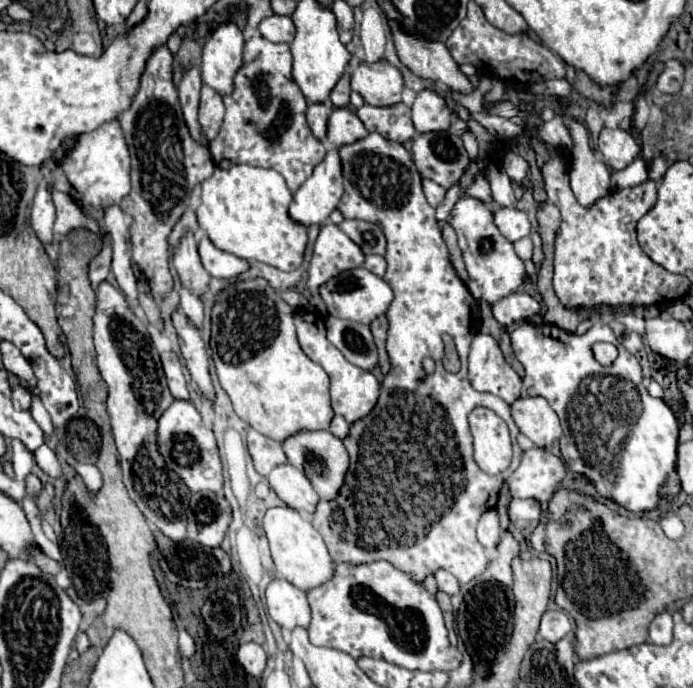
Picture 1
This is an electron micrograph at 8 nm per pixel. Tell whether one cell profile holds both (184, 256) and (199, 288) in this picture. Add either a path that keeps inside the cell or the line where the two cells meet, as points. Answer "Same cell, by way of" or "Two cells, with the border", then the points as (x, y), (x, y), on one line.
Same cell, by way of (199, 272)

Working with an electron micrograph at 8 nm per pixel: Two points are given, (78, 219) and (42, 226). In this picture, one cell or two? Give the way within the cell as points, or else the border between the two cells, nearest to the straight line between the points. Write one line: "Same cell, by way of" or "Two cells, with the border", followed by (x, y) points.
Two cells, with the border (48, 182), (48, 187), (50, 189), (50, 193), (52, 194), (52, 199), (56, 208), (56, 218), (53, 224), (54, 236)

